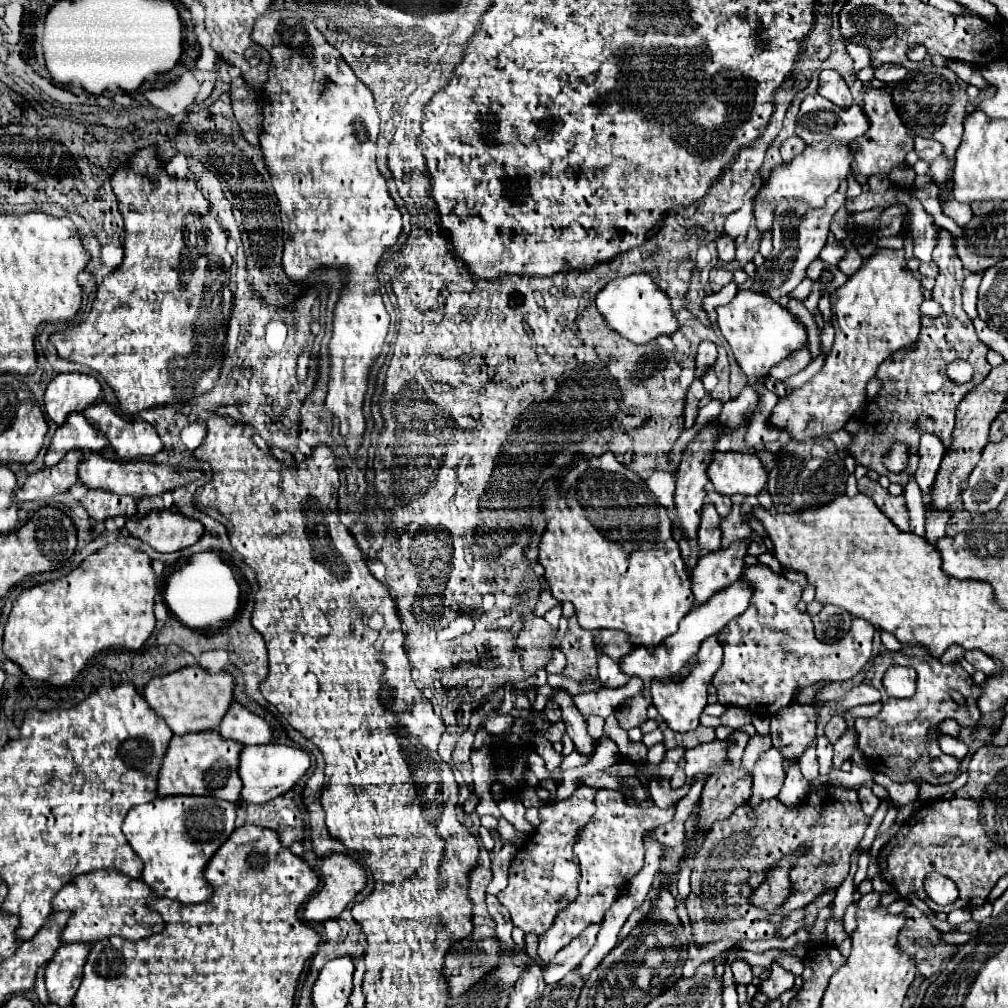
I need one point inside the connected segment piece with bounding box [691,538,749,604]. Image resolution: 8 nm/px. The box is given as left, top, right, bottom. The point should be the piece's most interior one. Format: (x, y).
(714, 571)

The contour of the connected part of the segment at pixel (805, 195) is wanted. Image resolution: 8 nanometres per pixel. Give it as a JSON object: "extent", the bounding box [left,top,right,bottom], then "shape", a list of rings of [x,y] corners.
{"extent":[759,142,851,208],"shape":[[[813,142],[801,156],[795,156],[789,164],[779,164],[771,170],[771,176],[763,182],[759,198],[771,206],[777,206],[783,198],[795,198],[811,208],[825,206],[825,198],[837,192],[839,184],[849,176],[851,152],[843,142]]]}

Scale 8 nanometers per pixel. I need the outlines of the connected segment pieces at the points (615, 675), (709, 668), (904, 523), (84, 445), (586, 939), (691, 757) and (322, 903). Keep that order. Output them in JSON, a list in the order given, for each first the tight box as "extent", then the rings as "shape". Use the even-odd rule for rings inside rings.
[{"extent":[597,654,629,688],"shape":[[[601,654],[597,658],[597,668],[599,668],[599,680],[605,688],[621,688],[629,680],[629,676],[621,670],[621,664],[609,658],[607,654]]]},{"extent":[651,636,723,732],"shape":[[[717,636],[709,638],[709,642],[701,644],[701,650],[697,652],[697,662],[689,670],[689,674],[683,680],[651,680],[651,698],[653,706],[659,710],[663,720],[673,728],[675,732],[687,732],[693,730],[699,724],[699,714],[703,712],[707,704],[707,686],[721,666],[723,660],[723,650],[721,644],[717,642]]]},{"extent":[859,476,909,530],"shape":[[[869,476],[859,480],[859,492],[873,498],[873,502],[879,506],[879,510],[891,518],[891,522],[899,530],[909,530],[909,510],[905,504],[905,496],[893,496],[889,494],[877,480],[871,480]]]},{"extent":[45,412,109,466],"shape":[[[73,412],[65,420],[65,424],[55,430],[45,454],[45,466],[55,466],[73,448],[99,452],[107,444],[109,442],[105,442],[105,434],[101,434],[93,424],[89,424],[81,412]]]},{"extent":[541,926,599,986],"shape":[[[589,926],[589,930],[585,930],[579,938],[575,938],[569,946],[561,948],[549,964],[543,964],[541,970],[543,970],[545,984],[551,986],[551,984],[559,982],[571,968],[575,968],[583,960],[583,956],[591,950],[591,946],[595,944],[597,932],[599,932],[599,926]]]},{"extent":[685,740,727,782],"shape":[[[713,740],[709,744],[699,744],[695,748],[689,748],[685,752],[687,782],[691,782],[699,772],[705,772],[707,768],[719,764],[725,756],[727,756],[727,742],[725,740]]]},{"extent":[305,854,365,924],"shape":[[[331,854],[321,864],[321,888],[305,904],[307,922],[319,924],[339,918],[345,906],[365,888],[365,872],[359,862],[343,854]]]}]

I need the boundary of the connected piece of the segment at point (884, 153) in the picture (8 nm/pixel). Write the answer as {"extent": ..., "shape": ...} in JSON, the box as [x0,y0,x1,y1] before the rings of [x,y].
{"extent":[851,88,913,176],"shape":[[[877,88],[867,90],[863,96],[863,110],[865,114],[869,114],[871,128],[869,128],[869,134],[865,134],[865,138],[859,138],[851,146],[851,152],[853,152],[851,172],[863,174],[863,176],[873,176],[873,174],[889,176],[891,170],[899,166],[899,162],[905,160],[905,154],[913,148],[913,140],[905,130],[901,118],[897,118],[897,110],[893,110],[891,96],[887,96],[885,90],[877,90]]]}

